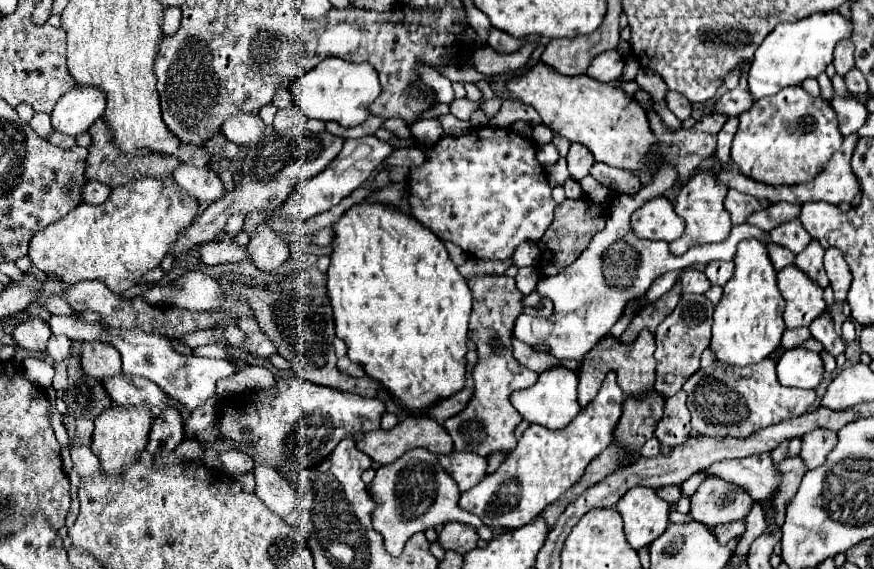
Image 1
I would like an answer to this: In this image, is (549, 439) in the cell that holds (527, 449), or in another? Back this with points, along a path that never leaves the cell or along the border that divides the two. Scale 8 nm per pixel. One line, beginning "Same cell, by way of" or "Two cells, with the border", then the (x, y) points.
Same cell, by way of (543, 440)

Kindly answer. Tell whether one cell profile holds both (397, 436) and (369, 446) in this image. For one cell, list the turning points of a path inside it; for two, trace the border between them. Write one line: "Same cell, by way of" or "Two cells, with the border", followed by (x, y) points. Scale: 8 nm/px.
Same cell, by way of (371, 444)

